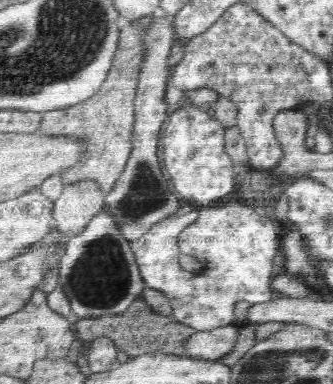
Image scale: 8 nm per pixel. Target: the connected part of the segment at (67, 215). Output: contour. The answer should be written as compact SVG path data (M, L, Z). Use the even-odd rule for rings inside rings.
M92 179L75 181L71 185L66 185L63 193L54 201L52 209L53 228L67 239L81 235L83 229L89 225L89 221L104 209L105 196L106 194L100 191L99 184Z

